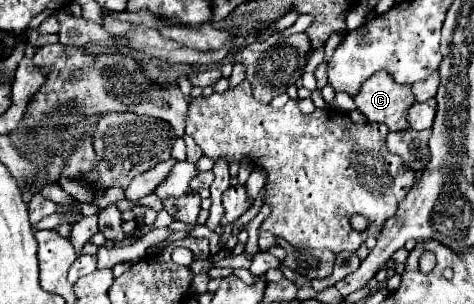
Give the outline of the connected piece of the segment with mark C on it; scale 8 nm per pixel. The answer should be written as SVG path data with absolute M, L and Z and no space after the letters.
M381 71L371 75L353 97L357 109L371 123L385 123L389 131L407 129L407 109L415 103L407 85L393 83L393 79Z

